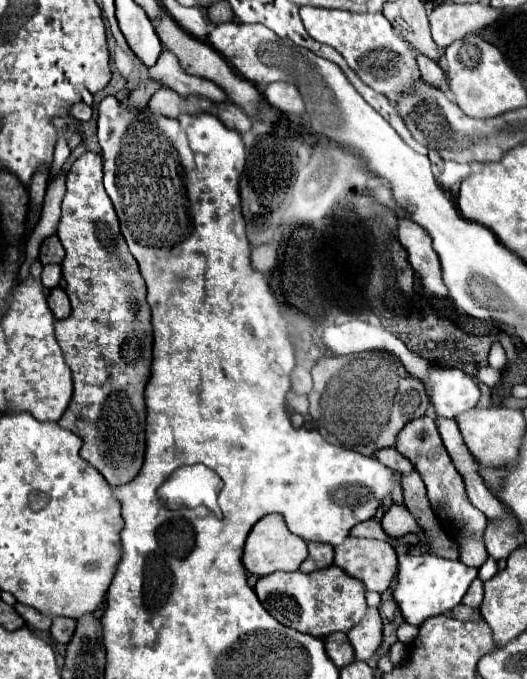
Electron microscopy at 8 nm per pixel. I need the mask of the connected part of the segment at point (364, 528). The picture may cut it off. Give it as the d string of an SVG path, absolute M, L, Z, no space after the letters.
M374 518L372 520L366 520L362 524L356 524L350 534L356 536L356 538L378 538L378 540L386 540L386 542L392 542L394 540L388 534L384 534L380 522L376 522Z

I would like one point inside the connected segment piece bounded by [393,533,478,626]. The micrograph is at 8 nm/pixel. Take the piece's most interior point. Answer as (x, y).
(427, 586)

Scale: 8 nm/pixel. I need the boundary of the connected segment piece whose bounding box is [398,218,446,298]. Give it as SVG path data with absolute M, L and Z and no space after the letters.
M402 218L398 228L398 238L408 250L408 260L420 280L424 294L432 298L446 298L446 286L440 276L438 254L432 248L430 236L412 220Z

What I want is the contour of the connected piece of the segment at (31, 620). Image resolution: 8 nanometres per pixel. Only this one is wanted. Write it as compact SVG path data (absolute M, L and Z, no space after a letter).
M16 604L16 612L26 620L26 624L30 624L36 630L50 630L50 626L52 626L52 618L50 616L44 616L44 614L40 614L38 610L34 610L30 606Z

